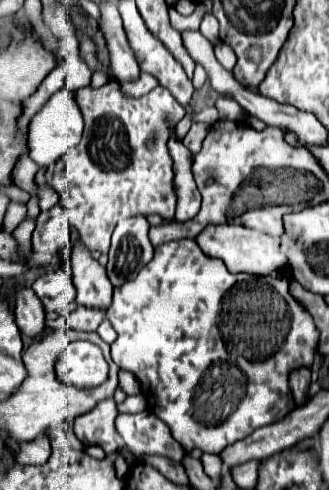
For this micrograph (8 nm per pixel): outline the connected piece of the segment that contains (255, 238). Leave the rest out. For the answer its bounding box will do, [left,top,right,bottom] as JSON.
[197,224,287,276]

